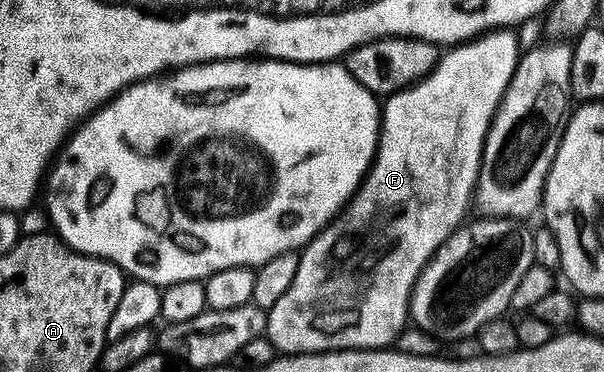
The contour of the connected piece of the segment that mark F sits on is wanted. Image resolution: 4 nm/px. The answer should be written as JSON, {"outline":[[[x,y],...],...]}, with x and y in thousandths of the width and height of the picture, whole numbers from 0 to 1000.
{"outline":[[[839,75],[801,86],[765,118],[748,121],[742,134],[747,137],[742,145],[738,137],[704,207],[682,228],[669,231],[664,242],[656,242],[651,253],[639,255],[631,285],[627,382],[621,392],[621,419],[614,430],[614,449],[594,495],[594,508],[583,522],[575,551],[507,661],[500,664],[492,710],[492,742],[485,742],[485,763],[478,763],[472,796],[465,796],[465,806],[459,806],[459,817],[452,817],[452,828],[442,836],[439,898],[455,927],[457,944],[480,957],[533,952],[543,941],[624,941],[646,933],[675,874],[680,782],[687,777],[694,734],[720,675],[733,659],[737,642],[760,616],[768,594],[767,573],[772,570],[773,551],[781,551],[786,495],[793,487],[793,438],[800,430],[800,382],[806,374],[806,347],[813,341],[813,320],[820,312],[826,272],[833,266],[833,250],[839,245],[839,228],[853,207],[853,175],[859,169],[863,153],[854,94]]]}

